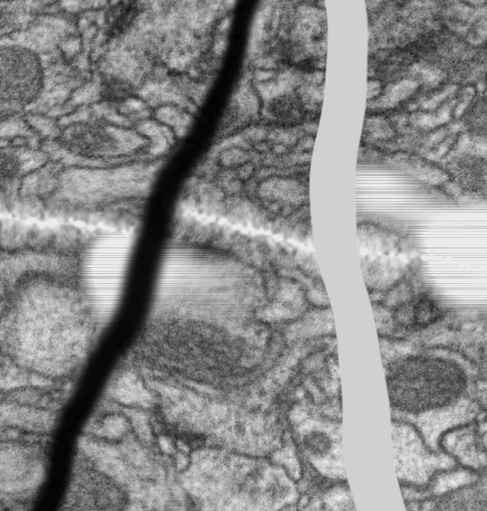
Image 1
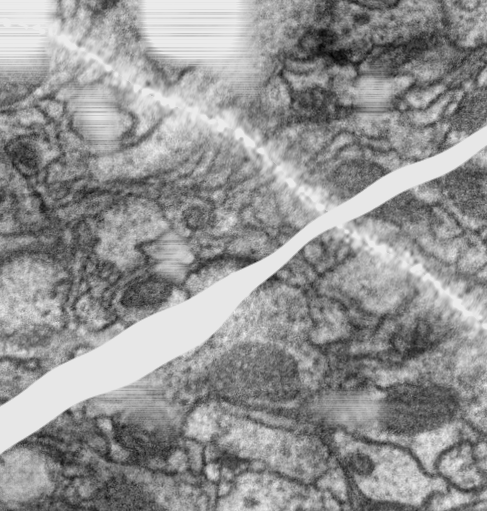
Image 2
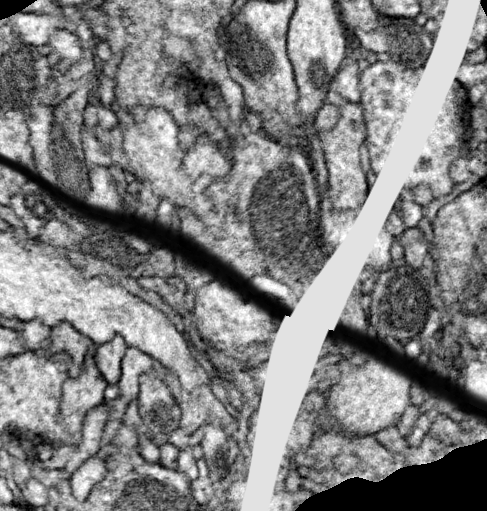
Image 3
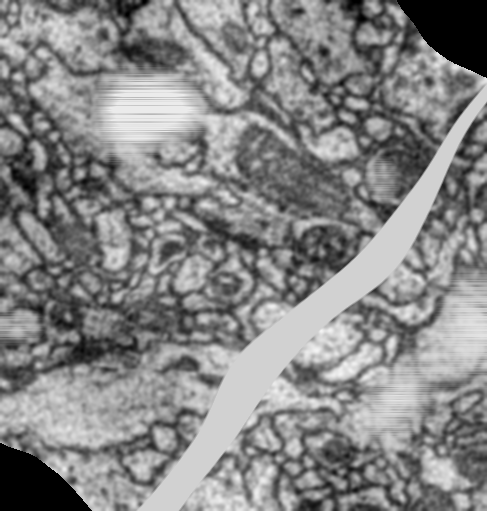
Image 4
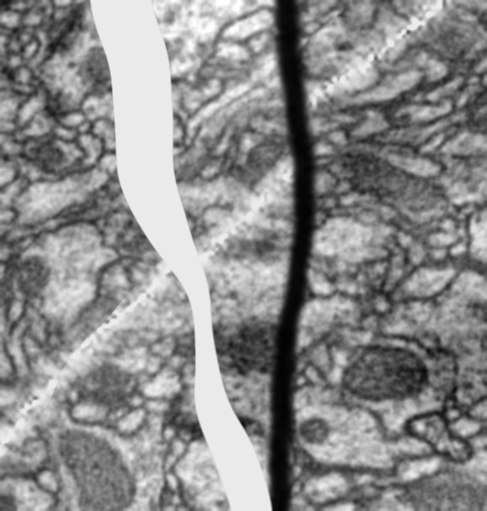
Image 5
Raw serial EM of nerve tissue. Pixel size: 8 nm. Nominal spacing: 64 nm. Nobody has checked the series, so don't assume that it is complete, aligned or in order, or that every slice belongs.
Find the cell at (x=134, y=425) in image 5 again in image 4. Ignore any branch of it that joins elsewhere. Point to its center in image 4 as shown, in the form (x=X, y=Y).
(x=378, y=127)

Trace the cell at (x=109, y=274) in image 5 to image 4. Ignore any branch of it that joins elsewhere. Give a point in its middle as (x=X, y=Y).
(x=298, y=286)

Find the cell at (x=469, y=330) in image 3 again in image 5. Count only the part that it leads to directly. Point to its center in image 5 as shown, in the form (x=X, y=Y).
(x=27, y=460)

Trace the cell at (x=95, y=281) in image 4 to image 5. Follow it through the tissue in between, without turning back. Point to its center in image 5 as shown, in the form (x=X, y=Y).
(x=317, y=127)

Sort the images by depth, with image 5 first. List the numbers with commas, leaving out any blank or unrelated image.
5, 1, 2, 3, 4

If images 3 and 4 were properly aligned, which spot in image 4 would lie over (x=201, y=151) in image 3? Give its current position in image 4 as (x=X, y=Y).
(x=171, y=150)

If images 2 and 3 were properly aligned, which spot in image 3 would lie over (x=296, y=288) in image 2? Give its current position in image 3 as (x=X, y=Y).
(x=182, y=217)

